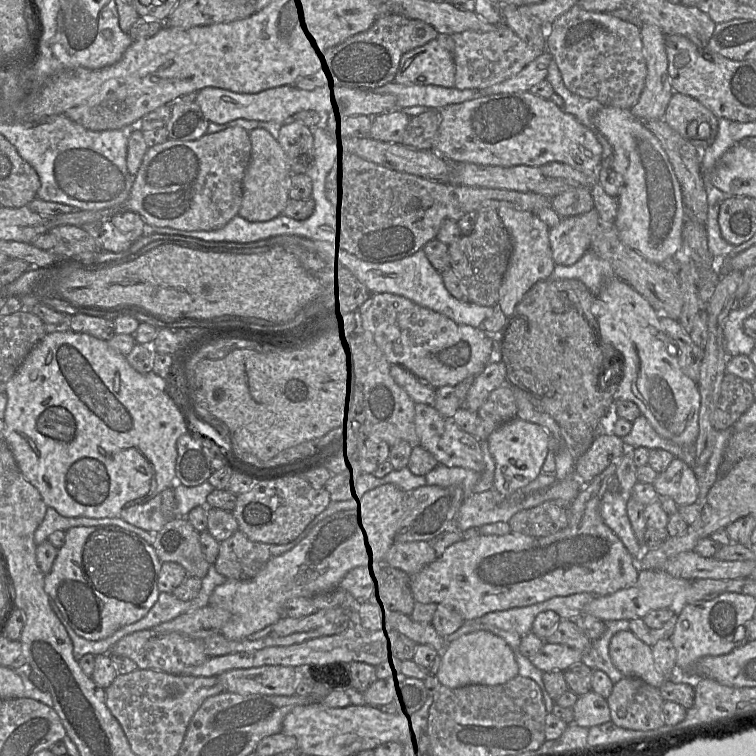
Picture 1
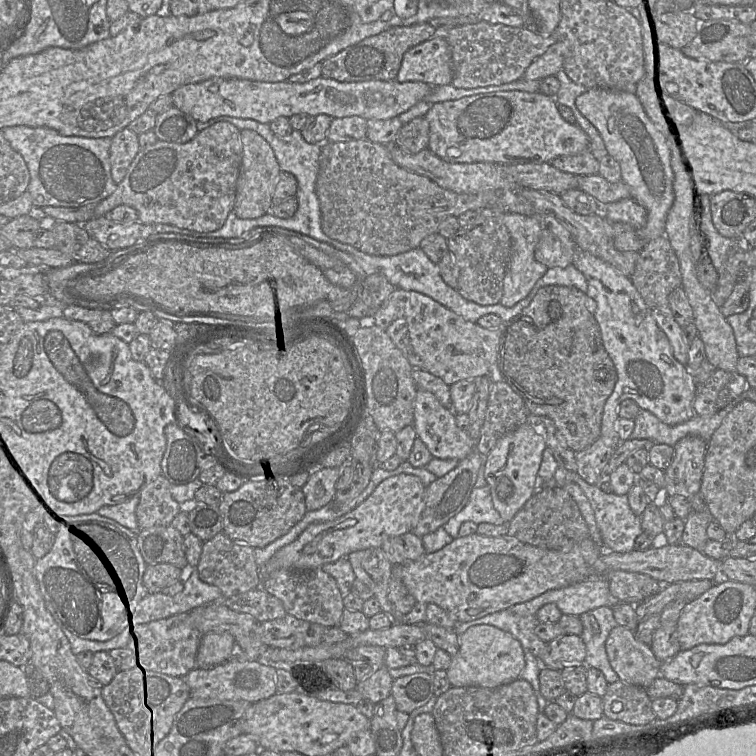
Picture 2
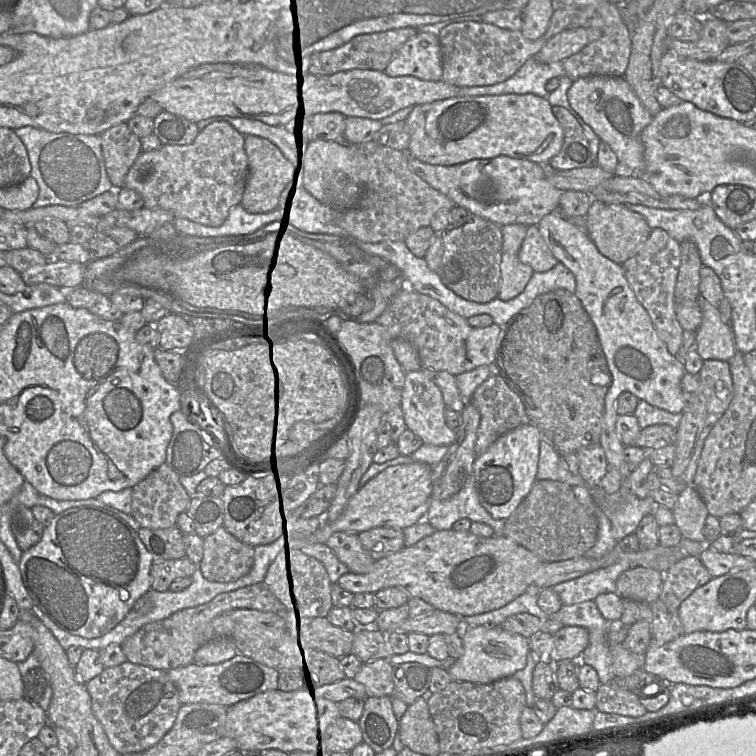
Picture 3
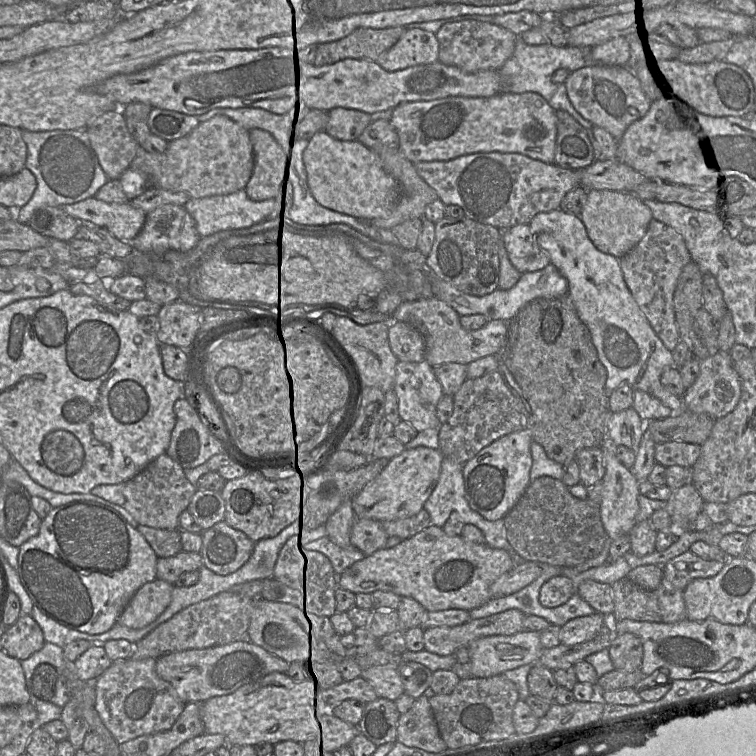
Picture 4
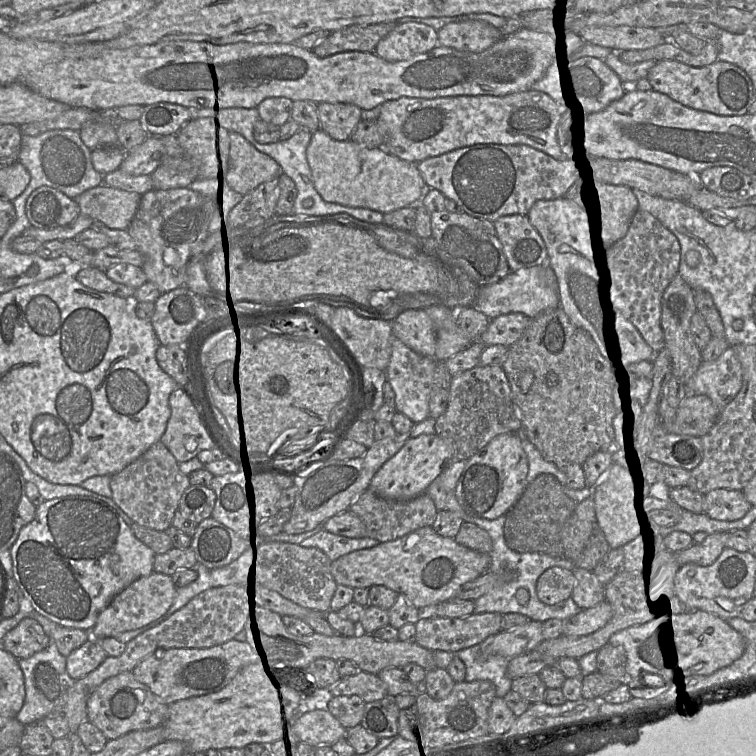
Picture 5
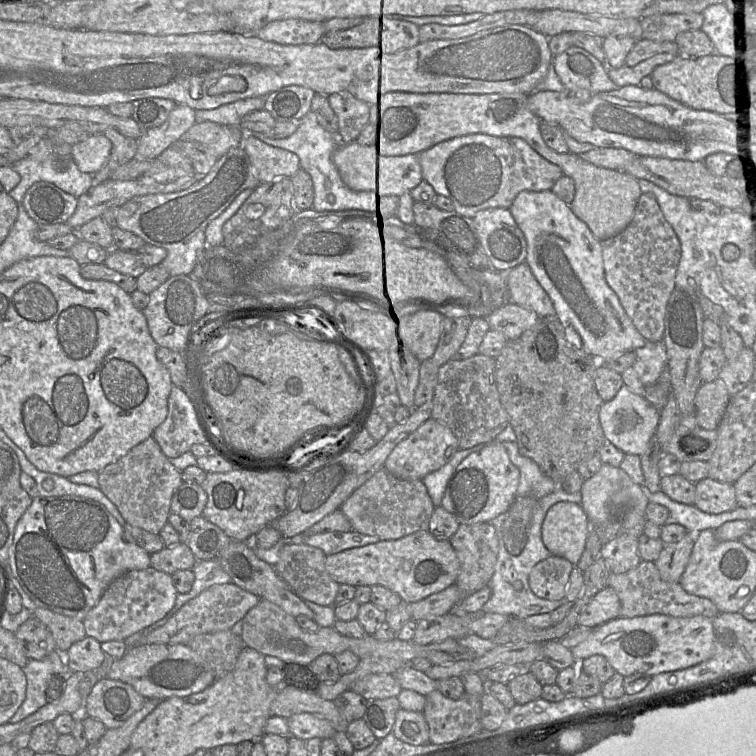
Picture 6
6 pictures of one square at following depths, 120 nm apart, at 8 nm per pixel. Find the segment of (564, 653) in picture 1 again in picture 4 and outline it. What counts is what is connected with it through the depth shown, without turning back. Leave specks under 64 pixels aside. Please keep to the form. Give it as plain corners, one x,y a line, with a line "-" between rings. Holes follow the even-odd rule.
595,612
589,616
569,620
560,627
560,643
577,645
591,639
605,624
605,616

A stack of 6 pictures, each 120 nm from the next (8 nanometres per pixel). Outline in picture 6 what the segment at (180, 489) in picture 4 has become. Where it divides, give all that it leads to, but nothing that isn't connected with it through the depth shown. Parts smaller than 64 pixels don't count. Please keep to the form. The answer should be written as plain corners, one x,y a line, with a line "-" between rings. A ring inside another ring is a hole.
149,437
98,472
99,489
117,506
126,523
158,534
168,522
172,496
183,482
181,472

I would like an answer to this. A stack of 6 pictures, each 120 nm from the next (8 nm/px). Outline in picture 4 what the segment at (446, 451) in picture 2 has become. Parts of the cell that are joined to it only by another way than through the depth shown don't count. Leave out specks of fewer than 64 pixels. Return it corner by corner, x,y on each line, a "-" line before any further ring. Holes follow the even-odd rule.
425,359
420,362
398,361
393,391
397,396
398,412
403,421
409,423
417,432
439,428
441,422
436,414
436,406
444,393
433,367

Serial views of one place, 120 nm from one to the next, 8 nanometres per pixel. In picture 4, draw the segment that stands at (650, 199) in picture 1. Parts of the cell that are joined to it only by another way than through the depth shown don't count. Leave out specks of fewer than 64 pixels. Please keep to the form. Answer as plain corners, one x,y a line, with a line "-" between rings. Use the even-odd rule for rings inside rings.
591,63
569,73
564,84
574,109
593,126
605,129
617,141
631,123
647,113
651,102
641,90
638,79
626,66

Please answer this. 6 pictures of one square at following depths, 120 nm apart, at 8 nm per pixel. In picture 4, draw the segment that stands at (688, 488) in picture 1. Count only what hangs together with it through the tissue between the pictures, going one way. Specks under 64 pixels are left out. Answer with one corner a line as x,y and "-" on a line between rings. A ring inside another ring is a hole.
715,351
701,360
697,379
682,397
683,410
704,414
718,420
737,406
741,396
740,378
733,366
729,352

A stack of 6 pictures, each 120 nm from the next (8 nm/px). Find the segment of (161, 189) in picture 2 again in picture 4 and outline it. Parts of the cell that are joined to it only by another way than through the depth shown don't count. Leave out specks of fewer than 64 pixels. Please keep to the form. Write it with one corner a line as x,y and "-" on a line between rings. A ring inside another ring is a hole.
224,115
199,123
188,135
168,142
162,153
139,151
130,167
147,176
149,186
186,192
190,198
227,195
245,189
253,171
249,132

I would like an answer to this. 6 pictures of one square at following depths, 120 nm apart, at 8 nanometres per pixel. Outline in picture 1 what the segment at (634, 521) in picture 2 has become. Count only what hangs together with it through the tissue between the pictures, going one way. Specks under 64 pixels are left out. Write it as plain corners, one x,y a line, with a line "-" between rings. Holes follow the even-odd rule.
606,491
600,504
605,524
622,541
632,557
638,561
644,551
636,538
627,515
627,496

